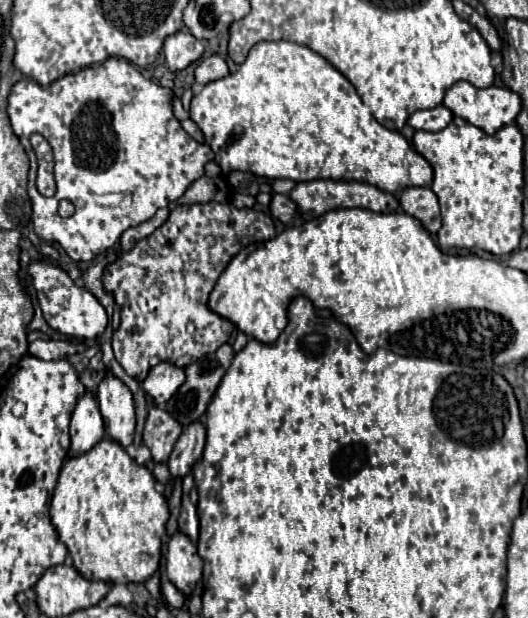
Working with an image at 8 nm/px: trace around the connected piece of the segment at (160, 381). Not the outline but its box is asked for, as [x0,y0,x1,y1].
[143,361,185,407]

